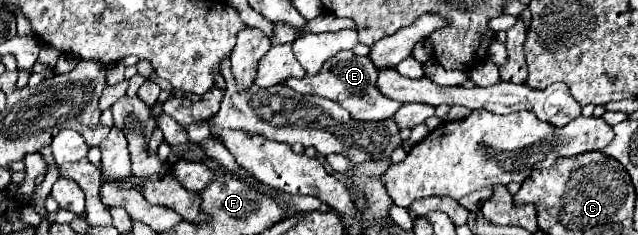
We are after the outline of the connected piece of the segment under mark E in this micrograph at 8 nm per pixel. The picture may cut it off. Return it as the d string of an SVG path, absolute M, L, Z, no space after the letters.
M351 50L335 54L315 76L305 76L305 78L289 78L283 84L293 88L299 94L315 94L321 98L335 100L339 106L343 106L351 118L359 122L381 122L391 118L399 110L399 102L387 98L385 94L379 94L379 88L375 86L377 82L379 68L371 62L367 56L355 56Z

